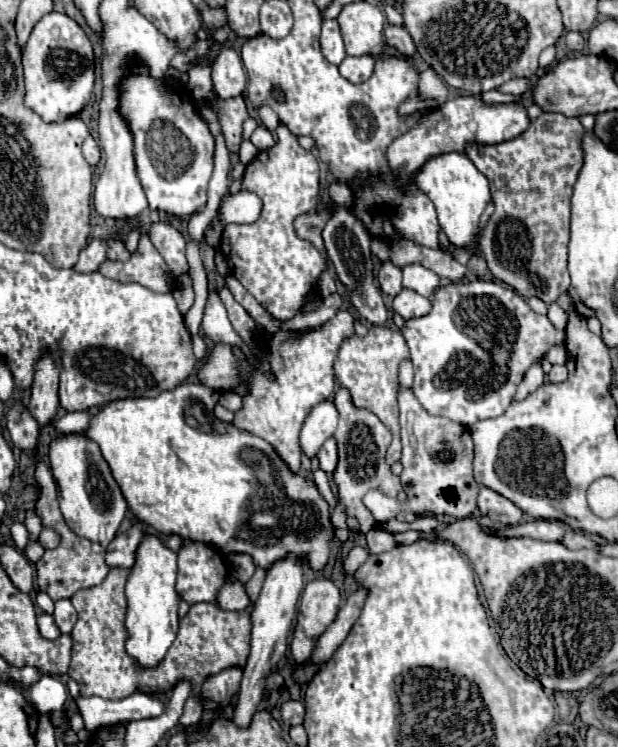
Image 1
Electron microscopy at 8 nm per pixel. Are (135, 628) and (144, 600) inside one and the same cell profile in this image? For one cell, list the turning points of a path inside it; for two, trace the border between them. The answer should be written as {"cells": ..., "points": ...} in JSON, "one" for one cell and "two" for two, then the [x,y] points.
{"cells":"one","points":[[149,609]]}

